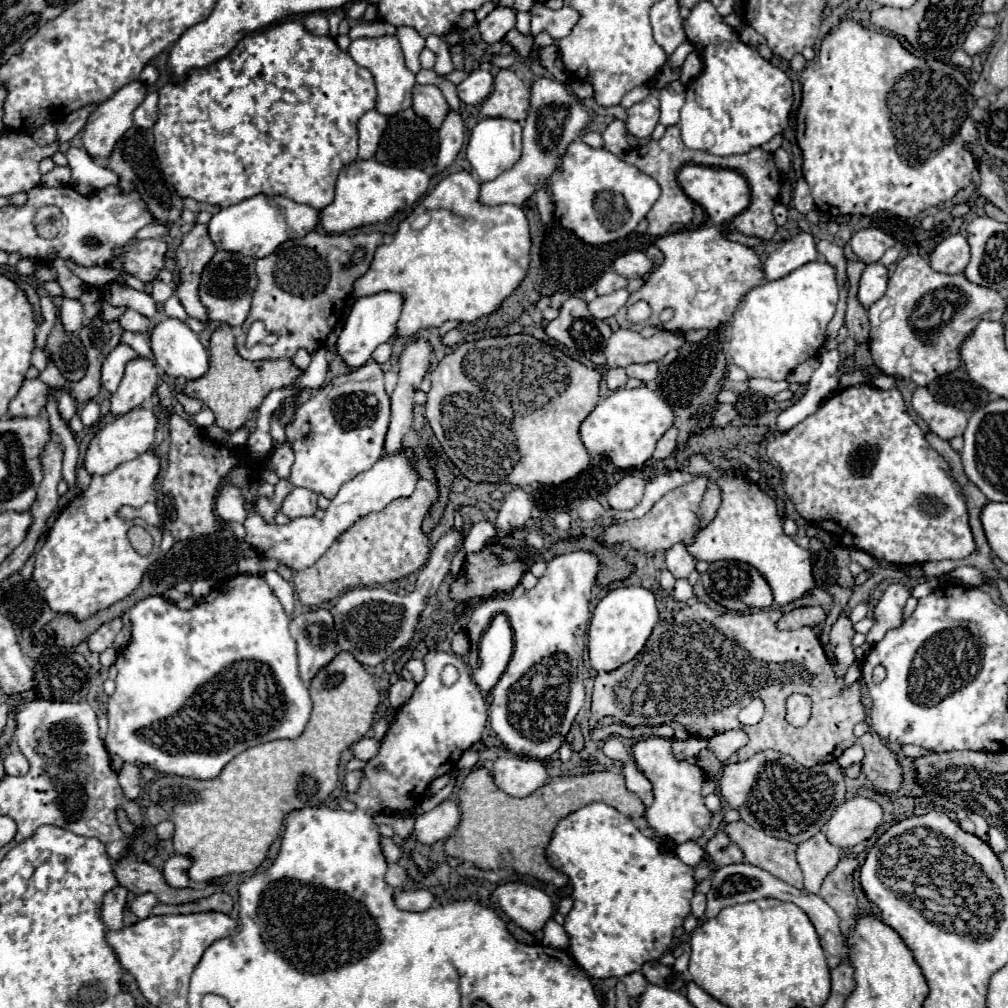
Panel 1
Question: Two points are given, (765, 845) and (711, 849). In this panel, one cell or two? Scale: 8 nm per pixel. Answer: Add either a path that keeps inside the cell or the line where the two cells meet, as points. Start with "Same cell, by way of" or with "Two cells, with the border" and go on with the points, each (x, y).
Two cells, with the border (720, 828), (725, 832), (725, 835), (728, 835), (730, 842), (736, 844), (736, 846), (740, 848), (740, 850), (744, 853), (743, 861)

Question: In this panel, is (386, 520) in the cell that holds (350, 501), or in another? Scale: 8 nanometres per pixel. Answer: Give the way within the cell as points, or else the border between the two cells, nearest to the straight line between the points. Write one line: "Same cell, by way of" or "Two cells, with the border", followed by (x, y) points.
Two cells, with the border (347, 531), (358, 520), (364, 519), (364, 516), (372, 515), (374, 512), (381, 512), (384, 508), (388, 507), (388, 504), (404, 499)

